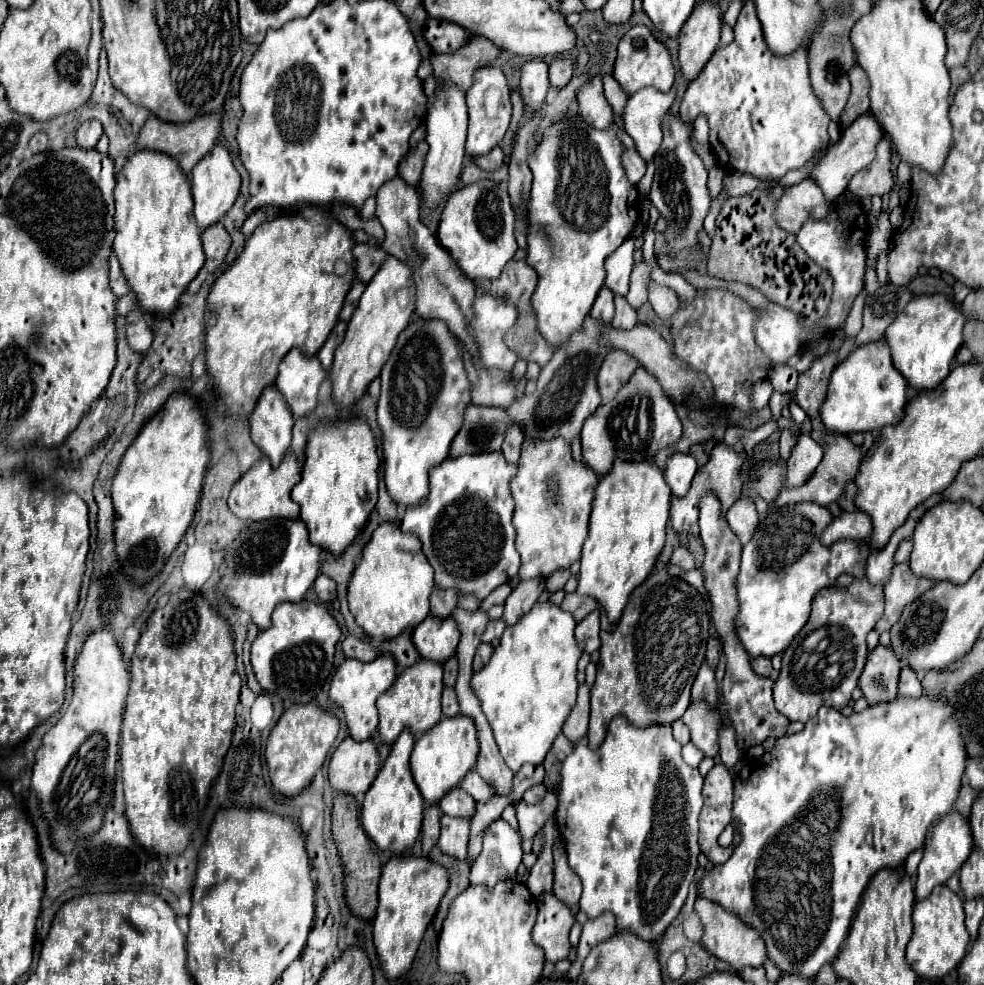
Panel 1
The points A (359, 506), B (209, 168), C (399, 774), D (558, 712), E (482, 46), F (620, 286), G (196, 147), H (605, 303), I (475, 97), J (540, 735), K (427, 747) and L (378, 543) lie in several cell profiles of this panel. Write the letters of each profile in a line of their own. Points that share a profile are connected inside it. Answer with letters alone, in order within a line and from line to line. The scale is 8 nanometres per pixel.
A
B
C
D J
E
F
G
H
I
K
L

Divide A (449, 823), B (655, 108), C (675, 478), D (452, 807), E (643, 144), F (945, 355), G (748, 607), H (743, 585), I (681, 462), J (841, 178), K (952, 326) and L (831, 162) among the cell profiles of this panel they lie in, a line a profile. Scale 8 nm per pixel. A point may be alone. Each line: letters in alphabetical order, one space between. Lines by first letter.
A
B E
C I
D
F K
G H
J L

